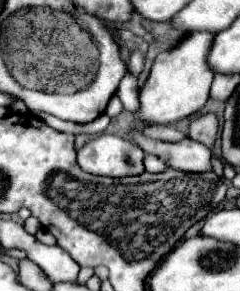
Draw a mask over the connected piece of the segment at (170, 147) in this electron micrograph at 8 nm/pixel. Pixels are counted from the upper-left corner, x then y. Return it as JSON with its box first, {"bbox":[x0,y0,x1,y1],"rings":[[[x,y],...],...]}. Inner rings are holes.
{"bbox":[132,132,212,172],"rings":[[[134,132],[132,138],[146,154],[158,156],[170,168],[176,168],[182,172],[212,172],[212,152],[208,146],[200,142],[194,142],[190,138],[184,138],[178,144],[154,142],[142,136],[140,132]]]}

